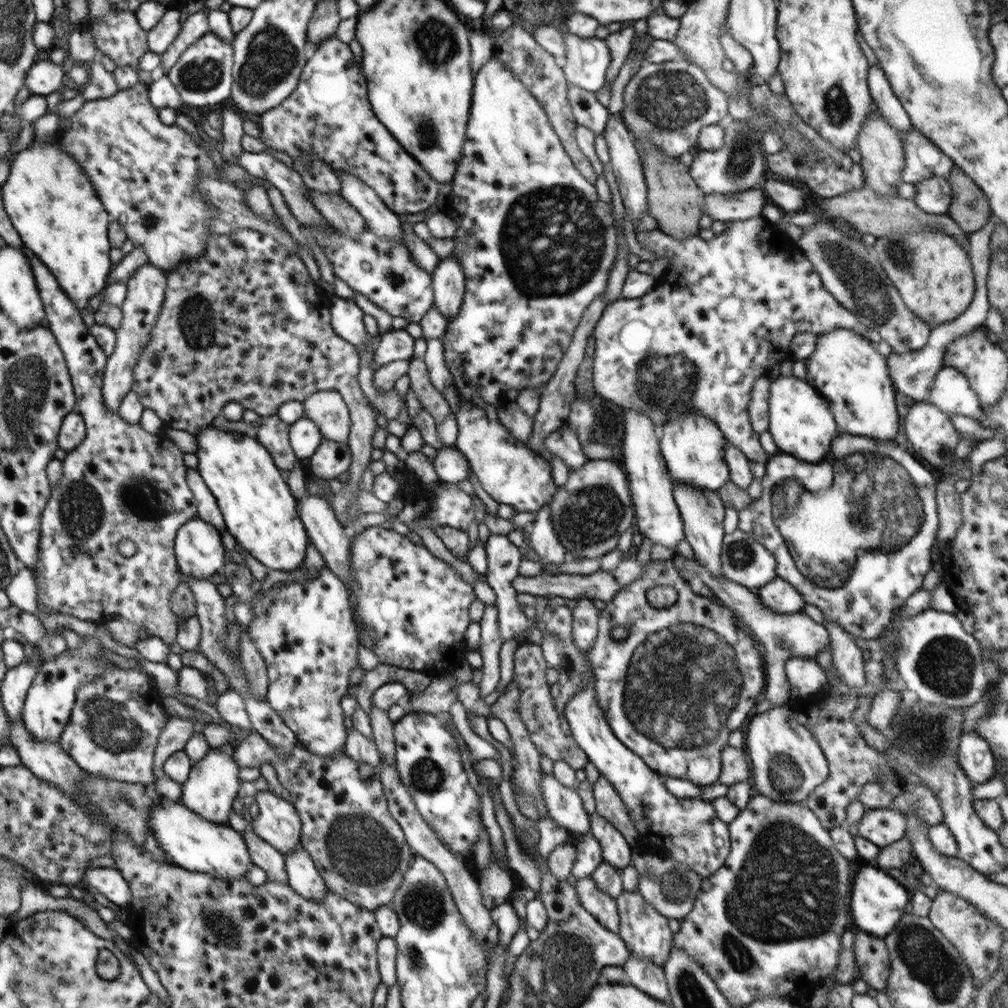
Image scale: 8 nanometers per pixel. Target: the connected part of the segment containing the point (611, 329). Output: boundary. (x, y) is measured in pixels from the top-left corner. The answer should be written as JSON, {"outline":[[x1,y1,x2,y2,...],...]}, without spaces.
{"outline":[[755,216,754,218,749,218,748,220,736,220,728,222,728,229,724,231,722,234,715,235,713,239,708,240,706,242,705,239,702,239,699,235,693,234,692,236,687,236,683,240,678,240,665,232,662,232,659,228,650,230,649,232,644,232,644,234,639,238,640,245,642,248,647,248,649,251,652,251,655,258,666,258,668,260,667,266,667,274,672,274,674,276,674,283,670,284,670,282,666,282,665,284,656,285,650,292,647,292,644,296,640,298,633,299,622,299,619,298,616,301,606,305,606,308,603,310,603,313,600,315,598,322,593,330,594,342,595,342,595,351,594,358,592,360,593,364,593,384,597,394,599,394,602,398,614,402,614,404,620,406,623,410,624,408,633,408,633,410,637,410,637,412,641,412,644,416,652,419,652,422,655,424,657,428,660,428,662,424,666,424,669,421,669,418,680,418,683,414,690,414,691,412,697,412,697,414,702,414,706,418,713,420,718,428,723,432,724,438,727,440,727,443,737,447,745,456,748,461,754,461,758,463,766,464,769,460,769,456,764,452,761,444,760,444,760,435,752,428,749,414,748,414,748,403,750,402,750,393,753,387,754,382,758,380,760,377,764,377,767,373,768,367,771,367,773,364,782,364,784,361,793,361,793,354,790,352,790,343,791,340,795,337,795,334,798,332,803,333,814,333,815,335,819,335,822,333,830,332,835,328,845,328,853,330,855,333,861,334,865,339,868,339,871,343,873,343,868,338,867,326,864,326,855,316,852,314,845,306,842,306,840,302,838,302,832,294,828,292,824,288,823,282,821,281,820,275,814,270,813,264,806,258,806,255,799,248,798,244,791,239,784,230,780,229,778,225,772,224,768,222,762,216]]}

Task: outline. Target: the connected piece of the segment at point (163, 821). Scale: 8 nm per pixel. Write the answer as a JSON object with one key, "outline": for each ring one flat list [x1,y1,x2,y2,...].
{"outline":[[161,797,159,804,151,806,149,826,161,847,170,855,174,864,190,872,204,872,205,874,213,874,213,876,217,876,222,880,233,880,233,878,247,875,253,865,248,847,240,832,232,829,228,824,210,822,198,816,184,802,181,802,181,799,169,800,168,798]]}

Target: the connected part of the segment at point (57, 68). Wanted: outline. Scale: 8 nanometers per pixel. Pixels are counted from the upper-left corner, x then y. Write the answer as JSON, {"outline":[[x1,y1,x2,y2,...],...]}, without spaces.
{"outline":[[47,56,29,70,25,85,30,94,46,97,64,86,64,68,62,64,52,62]]}

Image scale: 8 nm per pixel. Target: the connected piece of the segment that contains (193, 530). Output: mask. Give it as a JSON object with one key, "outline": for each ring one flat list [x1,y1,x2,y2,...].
{"outline":[[199,517,187,521,176,536,176,553,180,572,188,578,194,578,194,580,209,580,214,574,221,574,221,570,227,561,224,559,226,558,224,549,219,530,207,524,204,520,200,520]]}

